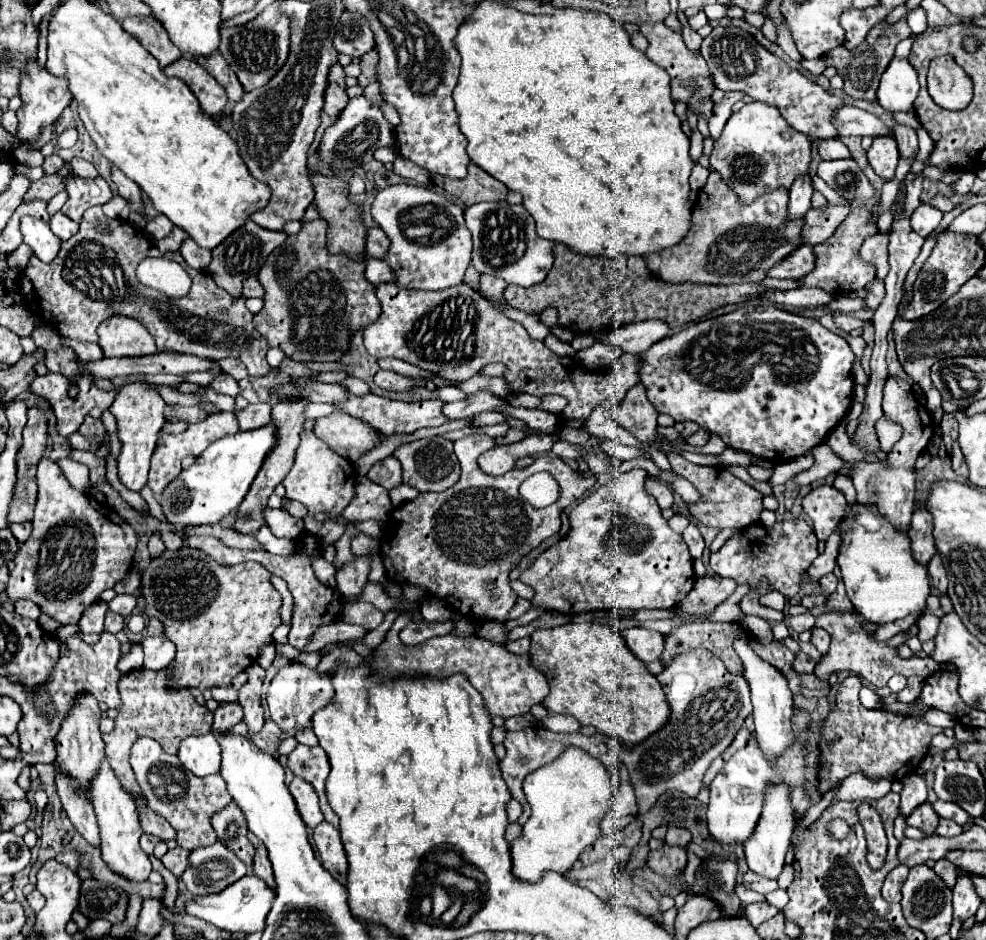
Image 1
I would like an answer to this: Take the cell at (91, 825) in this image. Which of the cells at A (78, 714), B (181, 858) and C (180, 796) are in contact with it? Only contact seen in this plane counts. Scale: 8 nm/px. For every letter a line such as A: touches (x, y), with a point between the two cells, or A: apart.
A: touches (74, 780)
B: apart
C: apart

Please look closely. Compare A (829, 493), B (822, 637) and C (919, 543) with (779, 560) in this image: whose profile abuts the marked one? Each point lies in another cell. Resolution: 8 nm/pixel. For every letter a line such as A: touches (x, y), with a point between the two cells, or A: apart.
A: touches (813, 529)
B: apart
C: apart

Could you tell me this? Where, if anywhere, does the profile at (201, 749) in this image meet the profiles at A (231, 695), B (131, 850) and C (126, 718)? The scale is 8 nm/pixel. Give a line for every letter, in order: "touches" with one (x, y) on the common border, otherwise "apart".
A: apart
B: apart
C: touches (188, 737)

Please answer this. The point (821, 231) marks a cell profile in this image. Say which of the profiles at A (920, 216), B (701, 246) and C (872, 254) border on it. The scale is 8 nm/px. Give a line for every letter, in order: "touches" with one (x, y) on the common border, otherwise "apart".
A: apart
B: touches (802, 229)
C: apart

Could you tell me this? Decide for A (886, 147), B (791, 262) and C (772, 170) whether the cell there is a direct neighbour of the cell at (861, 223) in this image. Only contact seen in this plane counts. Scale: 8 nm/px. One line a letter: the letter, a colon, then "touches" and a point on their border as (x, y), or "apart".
A: apart
B: touches (814, 263)
C: apart

